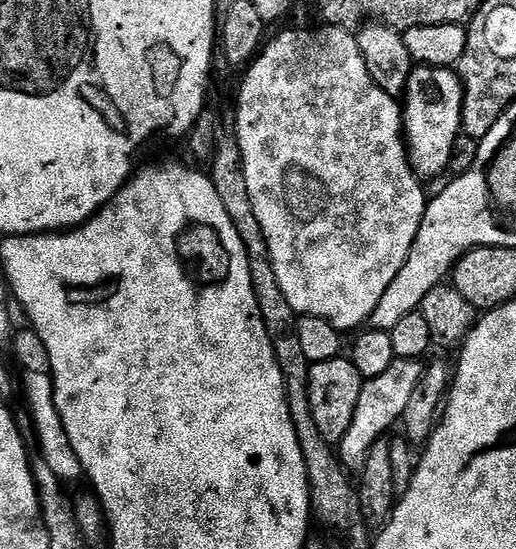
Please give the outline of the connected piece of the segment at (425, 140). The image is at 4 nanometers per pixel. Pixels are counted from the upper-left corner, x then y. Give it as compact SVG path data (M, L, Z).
M414 66L403 96L403 134L409 164L418 179L428 181L441 175L453 159L457 135L462 134L461 110L465 87L456 70L448 67Z

